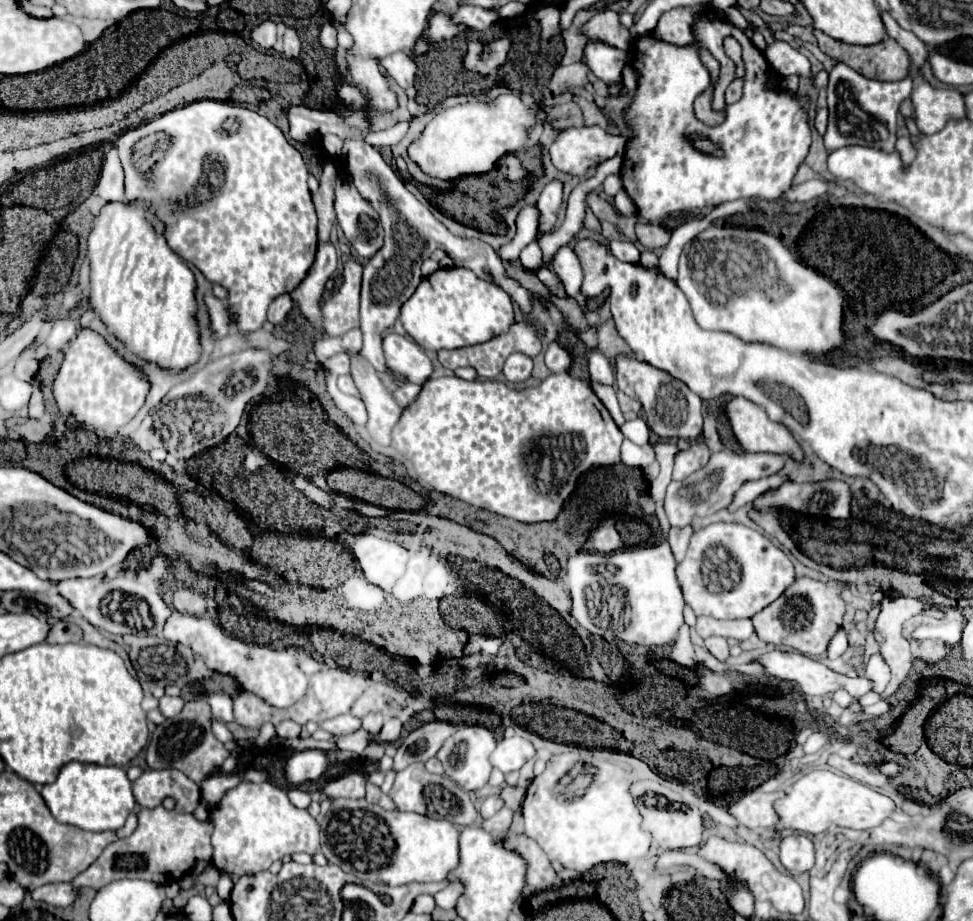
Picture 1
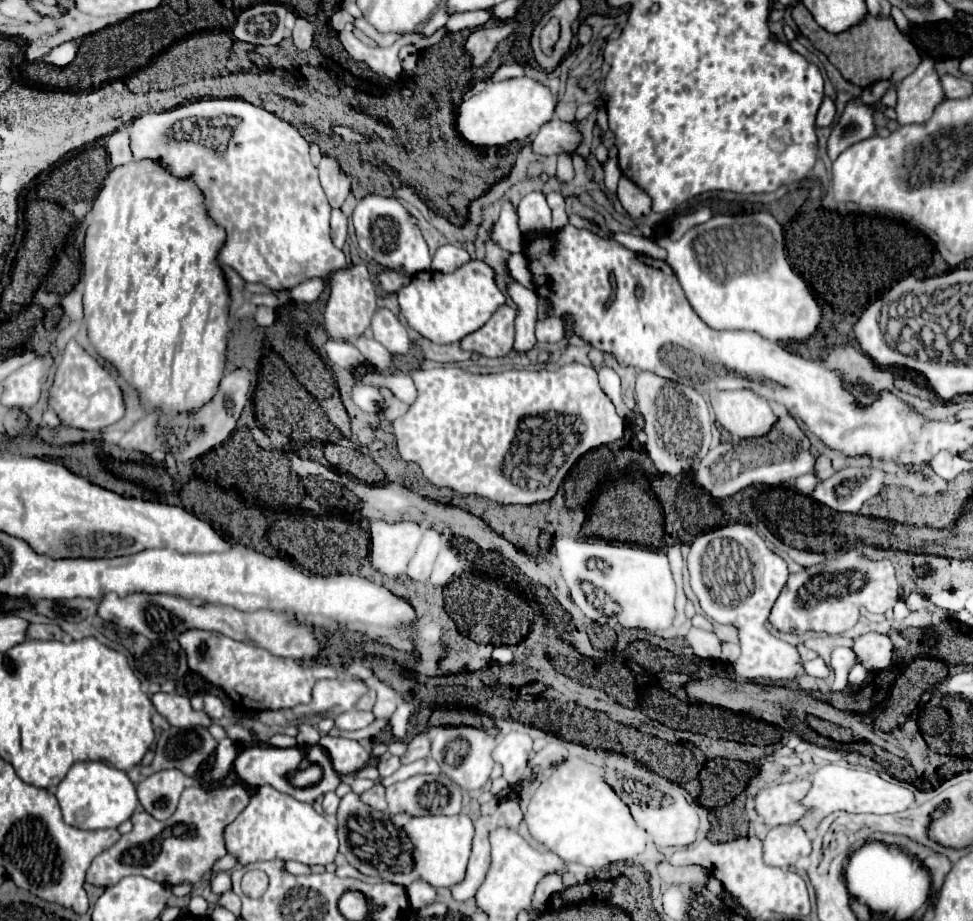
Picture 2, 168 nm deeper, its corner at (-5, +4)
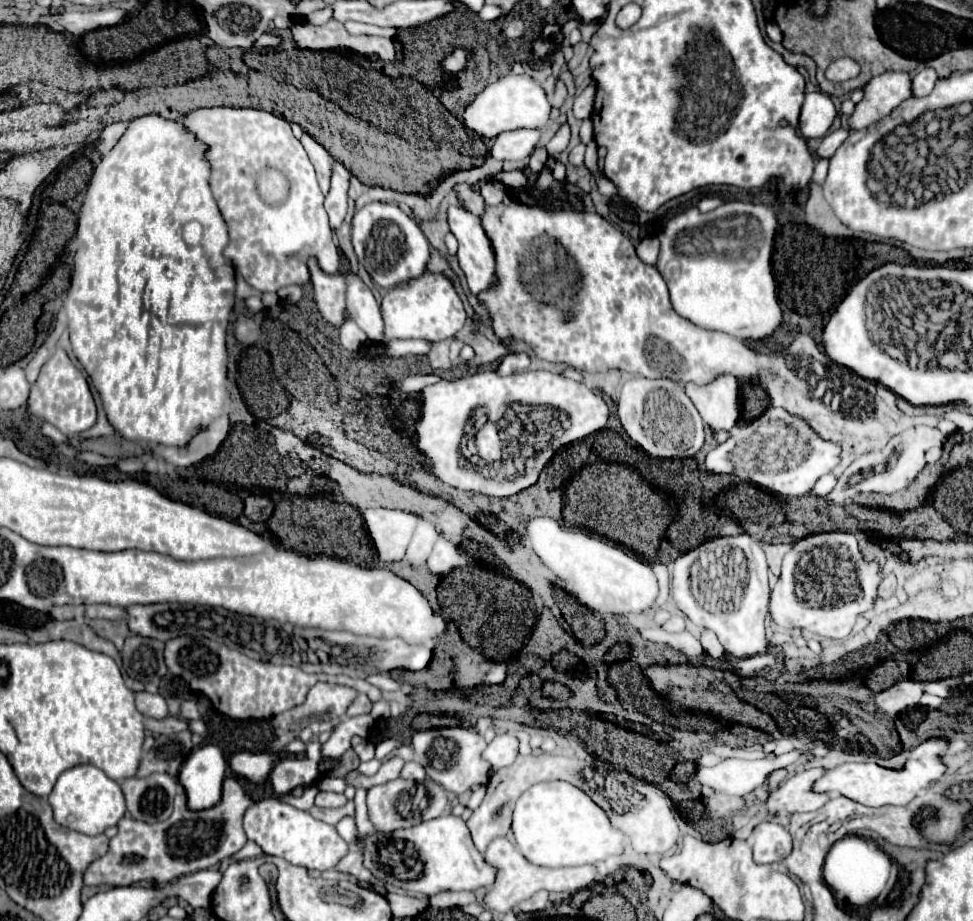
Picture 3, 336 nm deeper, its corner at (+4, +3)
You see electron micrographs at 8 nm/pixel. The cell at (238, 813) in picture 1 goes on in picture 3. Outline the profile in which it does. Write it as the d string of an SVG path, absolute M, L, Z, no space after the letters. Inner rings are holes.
M277 797L261 799L251 809L247 809L243 827L247 839L255 841L267 855L283 857L285 861L301 865L305 869L315 869L315 871L333 869L339 863L339 859L349 851L349 845L341 839L341 835L333 825L323 823L313 815L309 815L307 811L295 809L293 805L281 803L281 799Z

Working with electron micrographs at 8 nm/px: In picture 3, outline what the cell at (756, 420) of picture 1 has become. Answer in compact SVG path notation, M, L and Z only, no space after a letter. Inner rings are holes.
M717 375L705 385L687 383L685 393L713 431L731 431L741 423L739 381L733 375Z

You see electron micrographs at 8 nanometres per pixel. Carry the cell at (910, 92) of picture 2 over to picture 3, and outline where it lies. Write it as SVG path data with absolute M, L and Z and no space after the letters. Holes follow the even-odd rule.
M885 71L871 77L863 87L863 93L865 97L855 105L855 111L847 119L851 131L867 129L867 125L879 121L891 113L893 107L911 97L911 75Z

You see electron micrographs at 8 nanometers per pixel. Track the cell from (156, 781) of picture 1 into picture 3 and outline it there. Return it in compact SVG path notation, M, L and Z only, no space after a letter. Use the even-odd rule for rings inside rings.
M151 773L143 779L131 777L121 783L127 811L145 823L165 821L173 811L177 779L167 773Z

